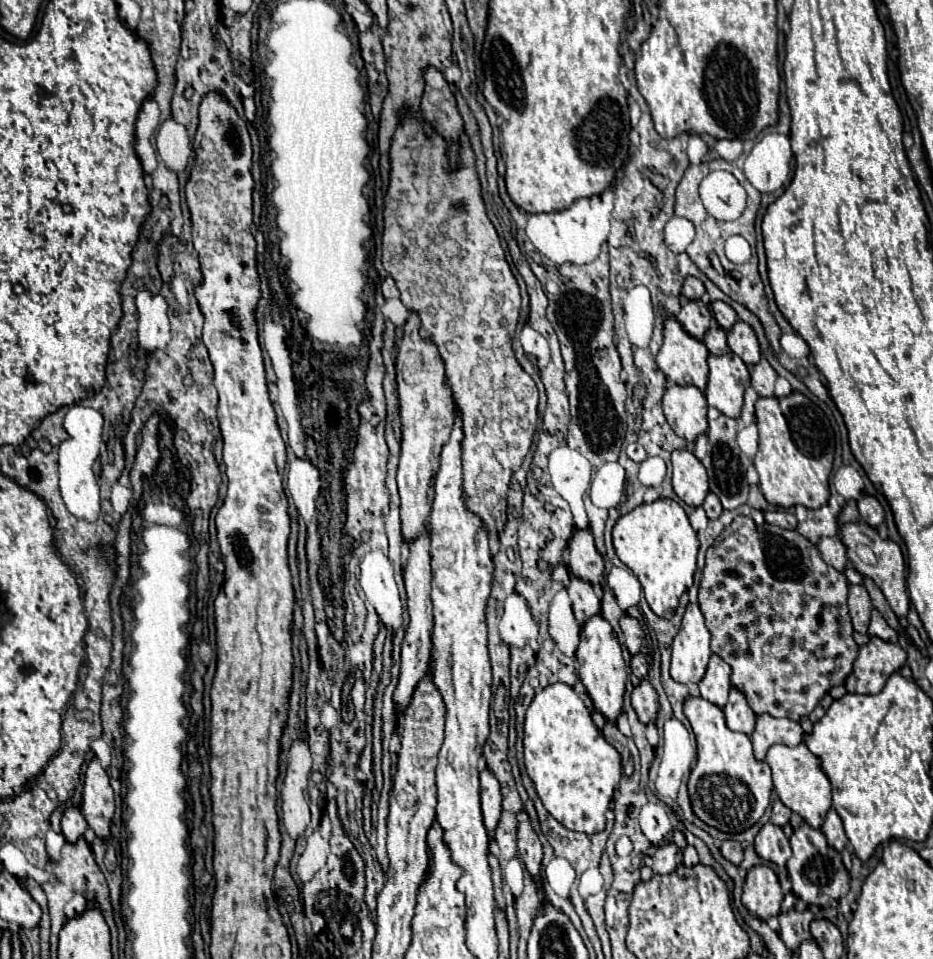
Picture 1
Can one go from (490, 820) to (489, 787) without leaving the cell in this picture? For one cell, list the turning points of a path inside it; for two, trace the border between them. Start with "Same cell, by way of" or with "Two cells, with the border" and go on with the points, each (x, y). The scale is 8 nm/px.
Same cell, by way of (491, 804)

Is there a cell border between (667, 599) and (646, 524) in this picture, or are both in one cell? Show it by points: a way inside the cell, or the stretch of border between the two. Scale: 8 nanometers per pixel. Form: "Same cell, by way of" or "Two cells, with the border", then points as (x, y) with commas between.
Same cell, by way of (657, 589)

